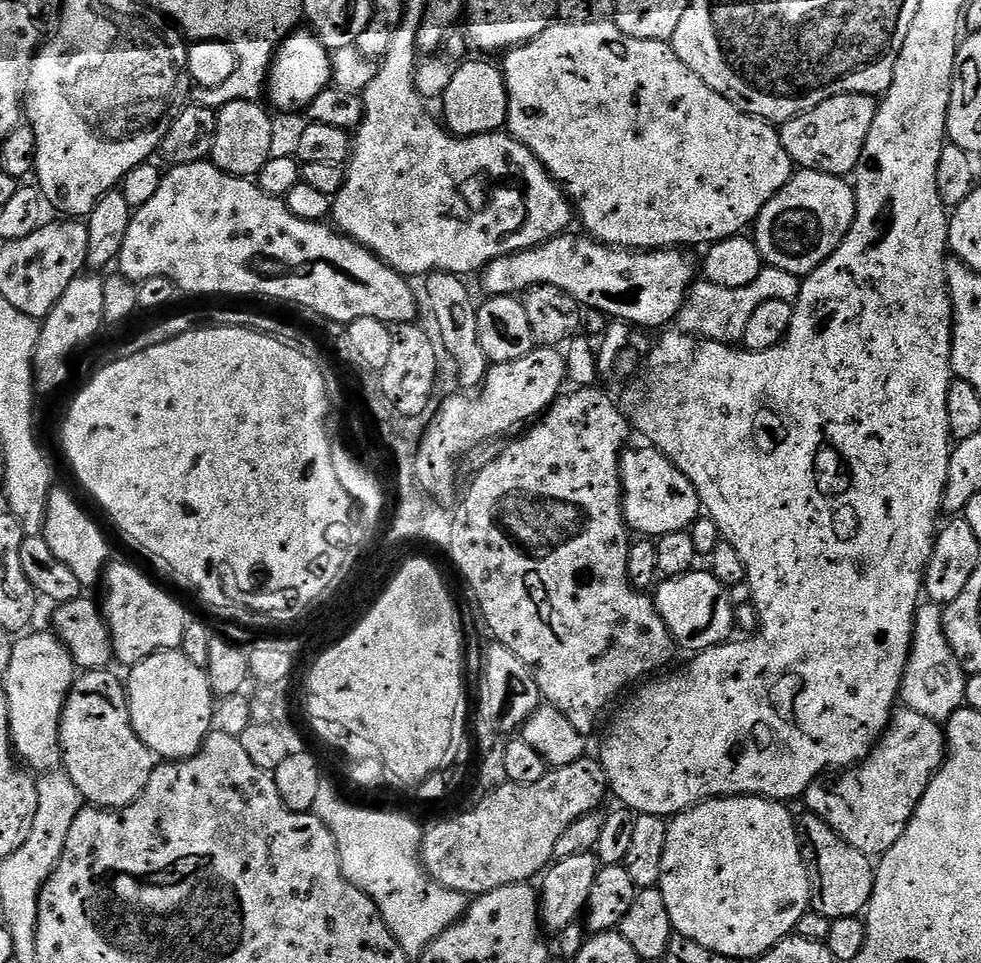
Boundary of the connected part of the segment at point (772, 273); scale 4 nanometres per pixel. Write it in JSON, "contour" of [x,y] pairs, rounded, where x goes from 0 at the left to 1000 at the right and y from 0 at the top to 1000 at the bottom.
{"contour":[[[786,276],[776,277],[773,289],[751,299],[728,297],[720,290],[710,290],[701,300],[697,316],[693,319],[692,344],[700,345],[702,349],[730,353],[734,357],[749,358],[757,354],[760,334],[765,332],[765,326],[773,317],[786,312],[810,313],[815,304],[815,292],[817,288]]]}

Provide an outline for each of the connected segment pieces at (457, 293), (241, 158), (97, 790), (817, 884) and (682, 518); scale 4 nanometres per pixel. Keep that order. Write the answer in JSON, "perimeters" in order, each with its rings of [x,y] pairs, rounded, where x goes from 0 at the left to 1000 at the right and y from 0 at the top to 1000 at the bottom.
{"perimeters":[[[[462,282],[435,283],[432,305],[436,309],[436,320],[440,323],[440,332],[449,344],[448,356],[461,369],[465,382],[469,385],[470,404],[485,405],[493,398],[499,376],[495,368],[491,368],[491,355],[487,355],[487,326],[485,325],[486,313],[481,313],[474,292]]],[[[244,104],[230,106],[220,116],[214,166],[230,181],[250,185],[264,184],[267,172],[271,172],[273,165],[279,161],[277,148],[281,145],[281,137],[273,121],[274,113],[269,113],[267,109],[268,107],[259,104]]],[[[86,696],[74,705],[73,714],[61,741],[59,785],[65,788],[63,801],[70,806],[83,828],[99,839],[127,839],[136,835],[150,814],[160,786],[147,774],[133,750],[133,737],[127,711],[110,696]]],[[[821,842],[818,847],[818,868],[828,880],[826,885],[826,897],[830,902],[830,929],[827,942],[836,950],[840,950],[844,955],[857,955],[863,951],[876,952],[885,942],[885,935],[889,930],[889,915],[891,913],[891,897],[882,886],[877,885],[866,874],[862,874],[857,868],[843,856],[836,847],[831,847],[829,843]]],[[[641,464],[632,475],[636,543],[645,553],[656,559],[672,559],[684,552],[704,549],[716,529],[703,496],[699,496],[699,492],[688,486],[671,466],[655,464]]]]}

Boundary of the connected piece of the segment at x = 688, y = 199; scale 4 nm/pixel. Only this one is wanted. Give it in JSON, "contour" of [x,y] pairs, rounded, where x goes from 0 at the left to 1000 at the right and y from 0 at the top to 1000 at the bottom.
{"contour":[[[571,21],[571,22],[570,22],[570,23],[564,23],[564,24],[562,24],[562,25],[560,25],[560,26],[559,26],[559,29],[558,29],[558,30],[557,30],[557,31],[552,31],[552,35],[548,35],[548,36],[547,36],[547,37],[545,37],[545,39],[544,39],[544,40],[542,40],[542,42],[537,42],[537,44],[536,44],[536,45],[535,45],[535,46],[528,46],[528,47],[526,47],[526,49],[525,49],[525,50],[520,50],[520,51],[517,51],[517,53],[515,53],[515,54],[514,54],[514,55],[513,55],[513,58],[512,58],[512,61],[514,61],[514,66],[513,66],[513,65],[512,65],[512,74],[513,74],[513,76],[514,76],[514,84],[515,84],[515,85],[516,85],[516,93],[517,93],[517,94],[518,94],[518,128],[517,128],[517,130],[516,130],[516,133],[517,133],[517,136],[518,136],[518,137],[519,137],[519,138],[520,138],[520,139],[521,139],[521,141],[522,141],[522,142],[524,142],[524,144],[526,144],[526,145],[527,145],[527,146],[528,146],[528,147],[532,147],[532,148],[533,148],[533,150],[535,150],[535,152],[536,152],[536,153],[538,153],[538,154],[539,154],[539,155],[540,155],[540,157],[541,157],[541,158],[542,158],[542,159],[543,159],[543,160],[544,160],[544,161],[546,161],[546,163],[547,163],[547,164],[548,164],[548,168],[552,168],[552,172],[554,172],[554,173],[555,173],[555,175],[557,175],[557,178],[559,178],[559,180],[561,180],[561,182],[562,182],[562,183],[564,183],[564,185],[566,185],[566,186],[567,186],[567,189],[568,189],[568,191],[570,191],[570,192],[571,192],[571,194],[572,194],[572,195],[574,195],[574,197],[575,197],[575,202],[576,202],[576,204],[578,204],[578,205],[579,205],[579,207],[580,207],[580,208],[582,208],[582,210],[583,210],[583,214],[584,214],[584,217],[585,217],[585,220],[586,220],[586,223],[587,223],[587,224],[588,224],[588,225],[589,225],[589,233],[592,233],[592,235],[593,235],[593,236],[595,236],[595,237],[592,237],[592,238],[594,238],[594,240],[595,240],[595,241],[596,241],[596,242],[598,242],[598,244],[600,244],[600,245],[602,245],[602,246],[603,246],[603,248],[604,248],[604,249],[610,249],[610,250],[612,250],[612,252],[614,252],[614,253],[618,253],[618,254],[621,254],[621,255],[623,255],[623,256],[626,256],[626,258],[639,258],[639,259],[641,259],[641,260],[685,260],[685,259],[688,259],[688,258],[689,258],[689,256],[690,256],[690,255],[697,255],[697,254],[693,254],[693,253],[715,253],[715,255],[721,255],[721,254],[723,254],[723,253],[725,253],[725,252],[727,252],[727,251],[729,251],[729,250],[732,250],[732,249],[739,249],[739,248],[740,248],[740,247],[744,247],[744,246],[745,246],[745,245],[753,245],[753,244],[755,244],[755,242],[757,242],[757,241],[758,241],[758,240],[759,240],[759,238],[758,238],[758,236],[760,236],[760,235],[761,235],[761,233],[762,233],[762,236],[764,236],[764,234],[766,234],[766,233],[767,233],[767,232],[768,232],[768,229],[770,229],[770,226],[771,226],[771,224],[772,224],[772,223],[773,223],[773,221],[775,221],[775,219],[776,219],[776,218],[777,218],[777,214],[779,214],[779,213],[780,213],[780,212],[781,212],[781,210],[782,210],[782,209],[783,209],[783,208],[784,208],[784,207],[785,207],[785,205],[786,205],[786,204],[788,204],[788,202],[789,202],[789,200],[791,200],[791,198],[792,198],[792,197],[793,197],[793,196],[795,196],[795,194],[797,194],[797,193],[798,193],[798,192],[799,192],[799,191],[800,191],[800,190],[801,190],[801,189],[802,189],[802,188],[803,188],[803,187],[804,187],[804,186],[805,186],[805,184],[806,184],[806,183],[807,183],[807,180],[808,180],[808,178],[809,178],[809,171],[808,171],[808,168],[807,168],[807,166],[806,166],[806,164],[805,164],[805,163],[804,163],[804,162],[803,162],[803,158],[802,158],[802,157],[801,157],[801,155],[799,155],[799,153],[798,153],[798,152],[797,152],[797,147],[796,147],[796,146],[795,146],[795,139],[794,139],[794,136],[792,136],[792,134],[791,134],[791,133],[790,133],[790,132],[788,132],[788,130],[787,130],[787,129],[786,129],[786,128],[784,128],[784,126],[782,126],[782,125],[775,125],[775,124],[773,124],[773,121],[772,121],[772,120],[766,120],[766,119],[765,119],[765,118],[760,118],[760,117],[759,117],[759,116],[757,116],[757,115],[756,115],[756,114],[752,114],[752,110],[748,110],[748,109],[747,109],[747,108],[745,108],[745,106],[743,106],[743,104],[741,104],[741,103],[740,103],[740,102],[736,102],[736,98],[732,98],[732,97],[731,97],[731,96],[729,96],[729,94],[728,94],[728,93],[724,93],[724,89],[720,89],[720,85],[716,85],[716,81],[712,81],[712,77],[707,77],[707,73],[703,73],[703,69],[699,69],[699,64],[695,64],[695,60],[691,60],[691,56],[687,56],[687,52],[686,52],[686,51],[685,51],[685,48],[684,48],[684,45],[681,45],[681,44],[678,44],[678,43],[676,43],[676,42],[655,42],[655,40],[654,40],[654,39],[642,39],[642,38],[641,38],[641,37],[639,37],[639,36],[638,36],[638,35],[634,35],[634,31],[633,31],[633,30],[632,30],[632,28],[631,28],[631,27],[629,27],[629,26],[628,26],[628,25],[627,25],[627,24],[626,24],[626,23],[625,23],[625,22],[624,22],[624,21],[611,21],[611,22],[610,22],[610,23],[581,23],[581,22],[580,22],[580,21]]]}

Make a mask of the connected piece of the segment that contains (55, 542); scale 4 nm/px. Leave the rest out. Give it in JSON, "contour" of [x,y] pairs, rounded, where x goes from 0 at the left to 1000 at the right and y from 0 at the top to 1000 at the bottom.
{"contour":[[[61,505],[54,506],[49,512],[48,526],[45,529],[45,546],[43,549],[45,562],[55,571],[55,579],[67,584],[75,600],[84,609],[90,609],[103,601],[108,587],[111,585],[110,561],[102,553],[102,548],[77,524],[77,519],[69,511],[64,511]]]}

